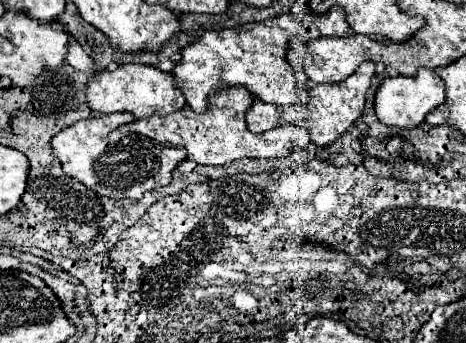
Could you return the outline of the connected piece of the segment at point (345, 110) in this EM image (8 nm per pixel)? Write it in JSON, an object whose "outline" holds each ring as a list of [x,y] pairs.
{"outline":[[[294,36],[290,40],[288,54],[286,54],[290,66],[294,68],[296,84],[300,88],[300,102],[294,106],[276,106],[276,104],[268,104],[262,100],[254,100],[252,108],[248,108],[248,112],[246,112],[246,126],[250,132],[258,134],[258,132],[266,132],[276,126],[282,126],[282,124],[294,124],[294,126],[306,128],[310,132],[312,144],[328,146],[360,118],[360,114],[364,110],[364,102],[366,102],[366,90],[370,88],[370,82],[374,78],[374,62],[362,62],[360,68],[352,76],[348,76],[346,80],[342,80],[338,84],[314,86],[308,82],[308,76],[300,68],[300,50],[302,50],[304,42],[308,42],[308,40],[304,40],[302,36]]]}

